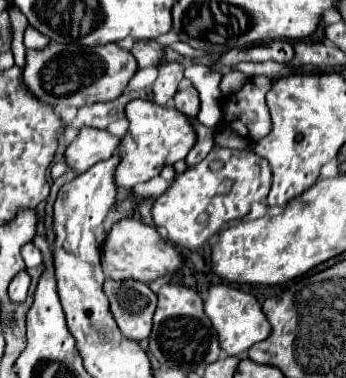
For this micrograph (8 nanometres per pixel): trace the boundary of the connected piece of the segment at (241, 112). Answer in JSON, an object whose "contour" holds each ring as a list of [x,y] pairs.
{"contour":[[[256,75],[246,81],[246,85],[224,103],[224,119],[220,125],[240,133],[252,143],[266,137],[272,127],[266,105],[266,93],[270,87],[272,79],[266,75]]]}

